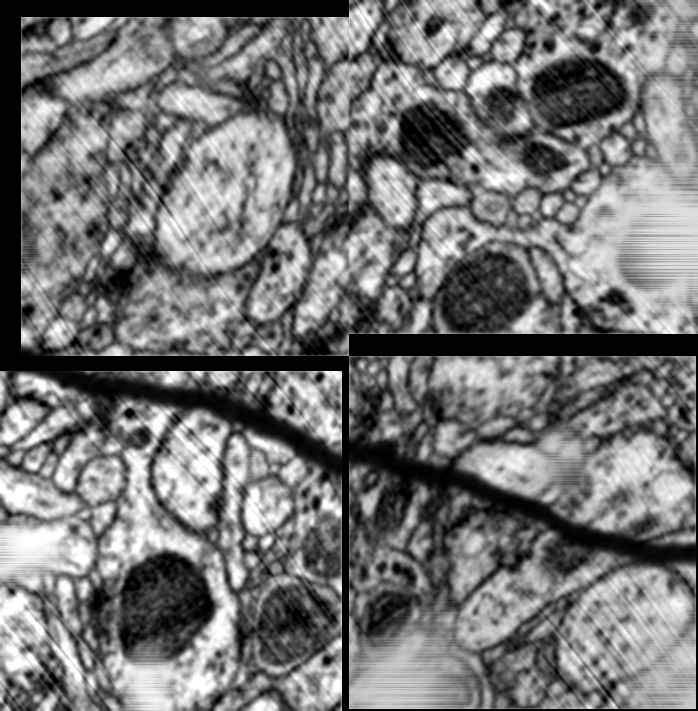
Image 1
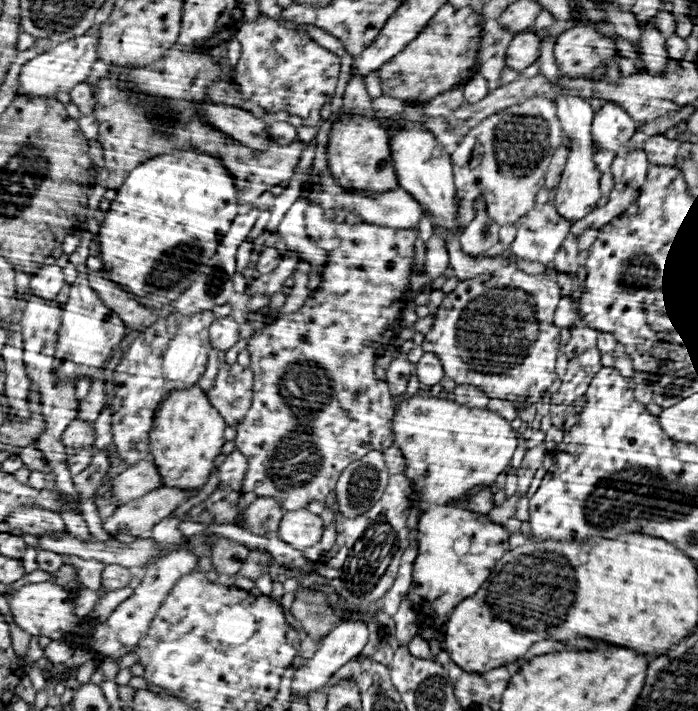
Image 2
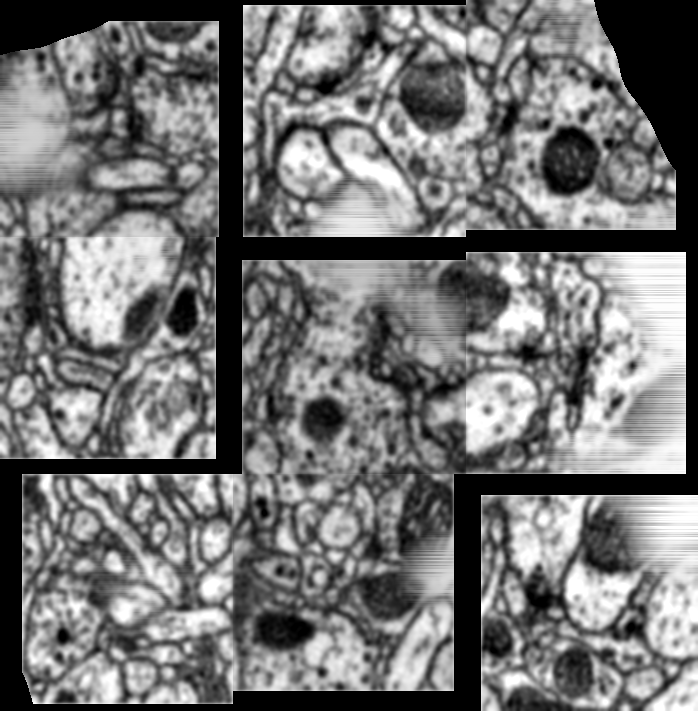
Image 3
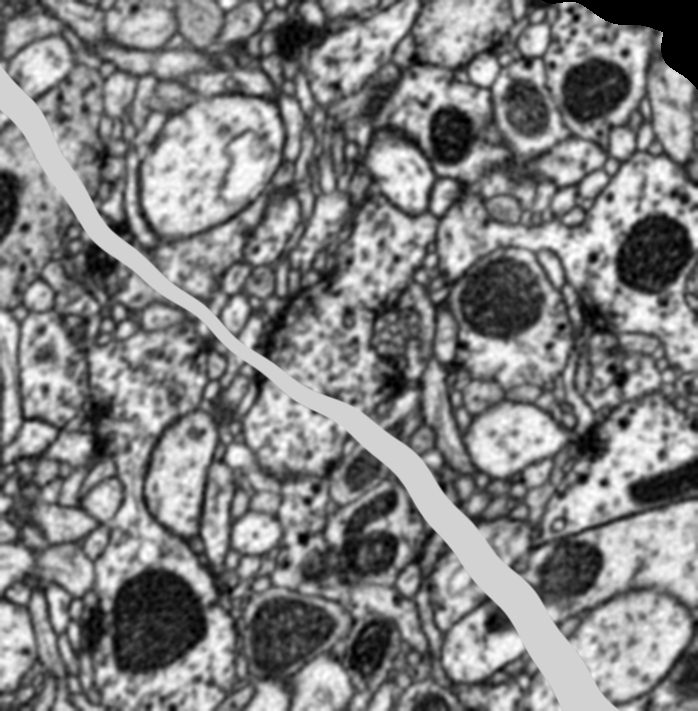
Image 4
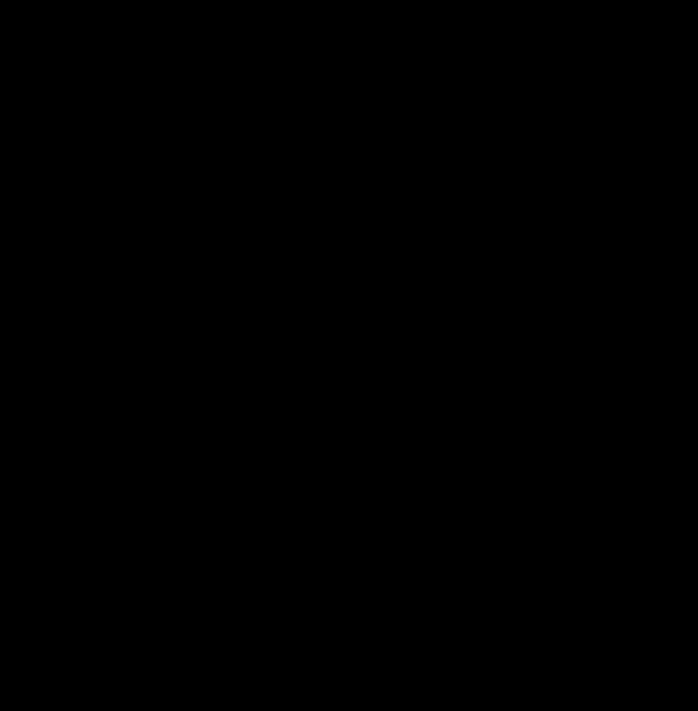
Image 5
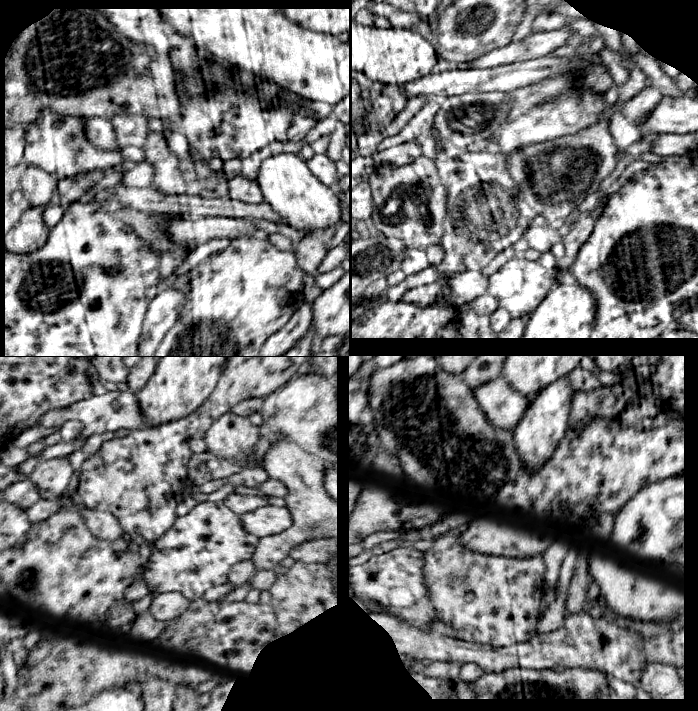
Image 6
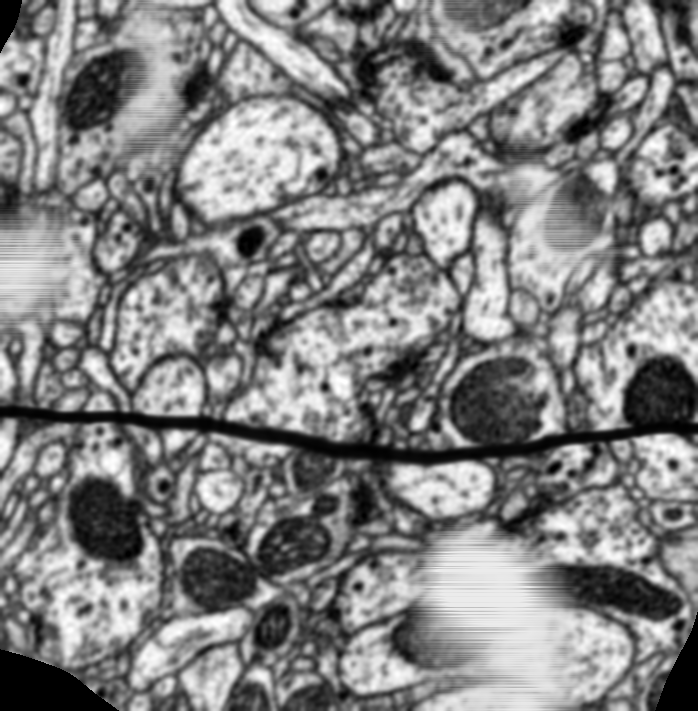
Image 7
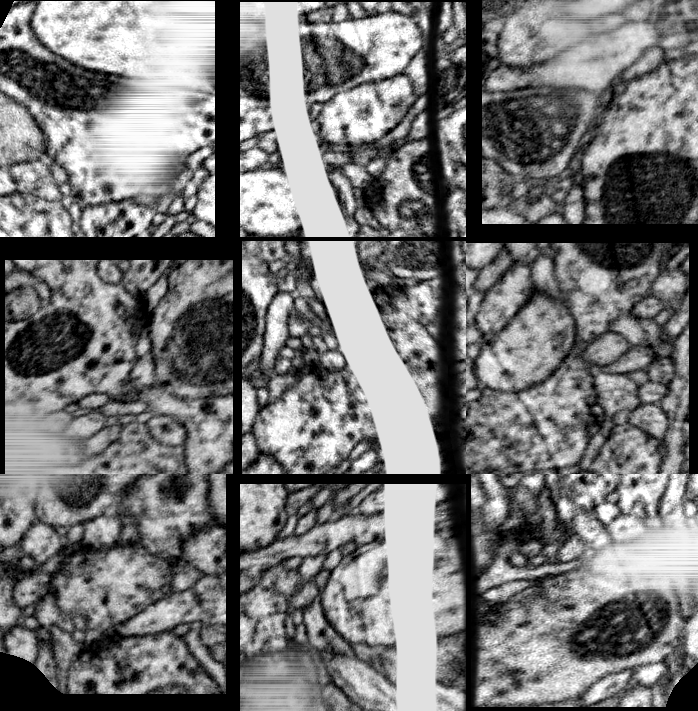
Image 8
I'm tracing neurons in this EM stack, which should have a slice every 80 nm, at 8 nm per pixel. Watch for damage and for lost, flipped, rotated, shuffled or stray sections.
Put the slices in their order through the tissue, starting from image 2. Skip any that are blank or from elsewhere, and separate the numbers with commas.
2, 3, 7, 8, 4, 1, 6

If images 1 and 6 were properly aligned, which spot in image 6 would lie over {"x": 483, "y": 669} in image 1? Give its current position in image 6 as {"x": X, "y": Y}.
{"x": 429, "y": 19}

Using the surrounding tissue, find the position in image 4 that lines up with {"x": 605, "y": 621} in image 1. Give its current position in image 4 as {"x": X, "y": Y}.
{"x": 612, "y": 640}

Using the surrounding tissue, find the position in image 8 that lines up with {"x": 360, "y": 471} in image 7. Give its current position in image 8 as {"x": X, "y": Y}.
{"x": 376, "y": 229}

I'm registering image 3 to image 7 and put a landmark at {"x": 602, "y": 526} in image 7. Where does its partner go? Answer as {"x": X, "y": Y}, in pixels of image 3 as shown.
{"x": 637, "y": 343}

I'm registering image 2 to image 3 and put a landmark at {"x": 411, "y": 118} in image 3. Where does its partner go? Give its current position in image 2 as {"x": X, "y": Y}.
{"x": 491, "y": 155}

